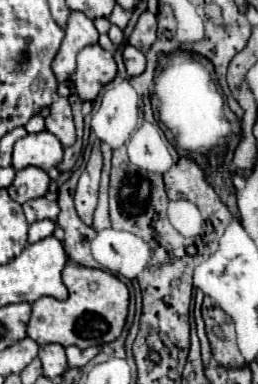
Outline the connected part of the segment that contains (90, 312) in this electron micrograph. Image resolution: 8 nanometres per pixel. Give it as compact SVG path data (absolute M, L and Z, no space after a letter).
M67 264L61 272L63 284L69 290L69 298L65 302L55 298L39 298L31 304L33 312L27 322L27 336L35 340L39 346L45 344L61 344L61 346L103 346L113 342L121 336L127 306L129 306L129 292L127 286L111 272L99 268L85 268Z

